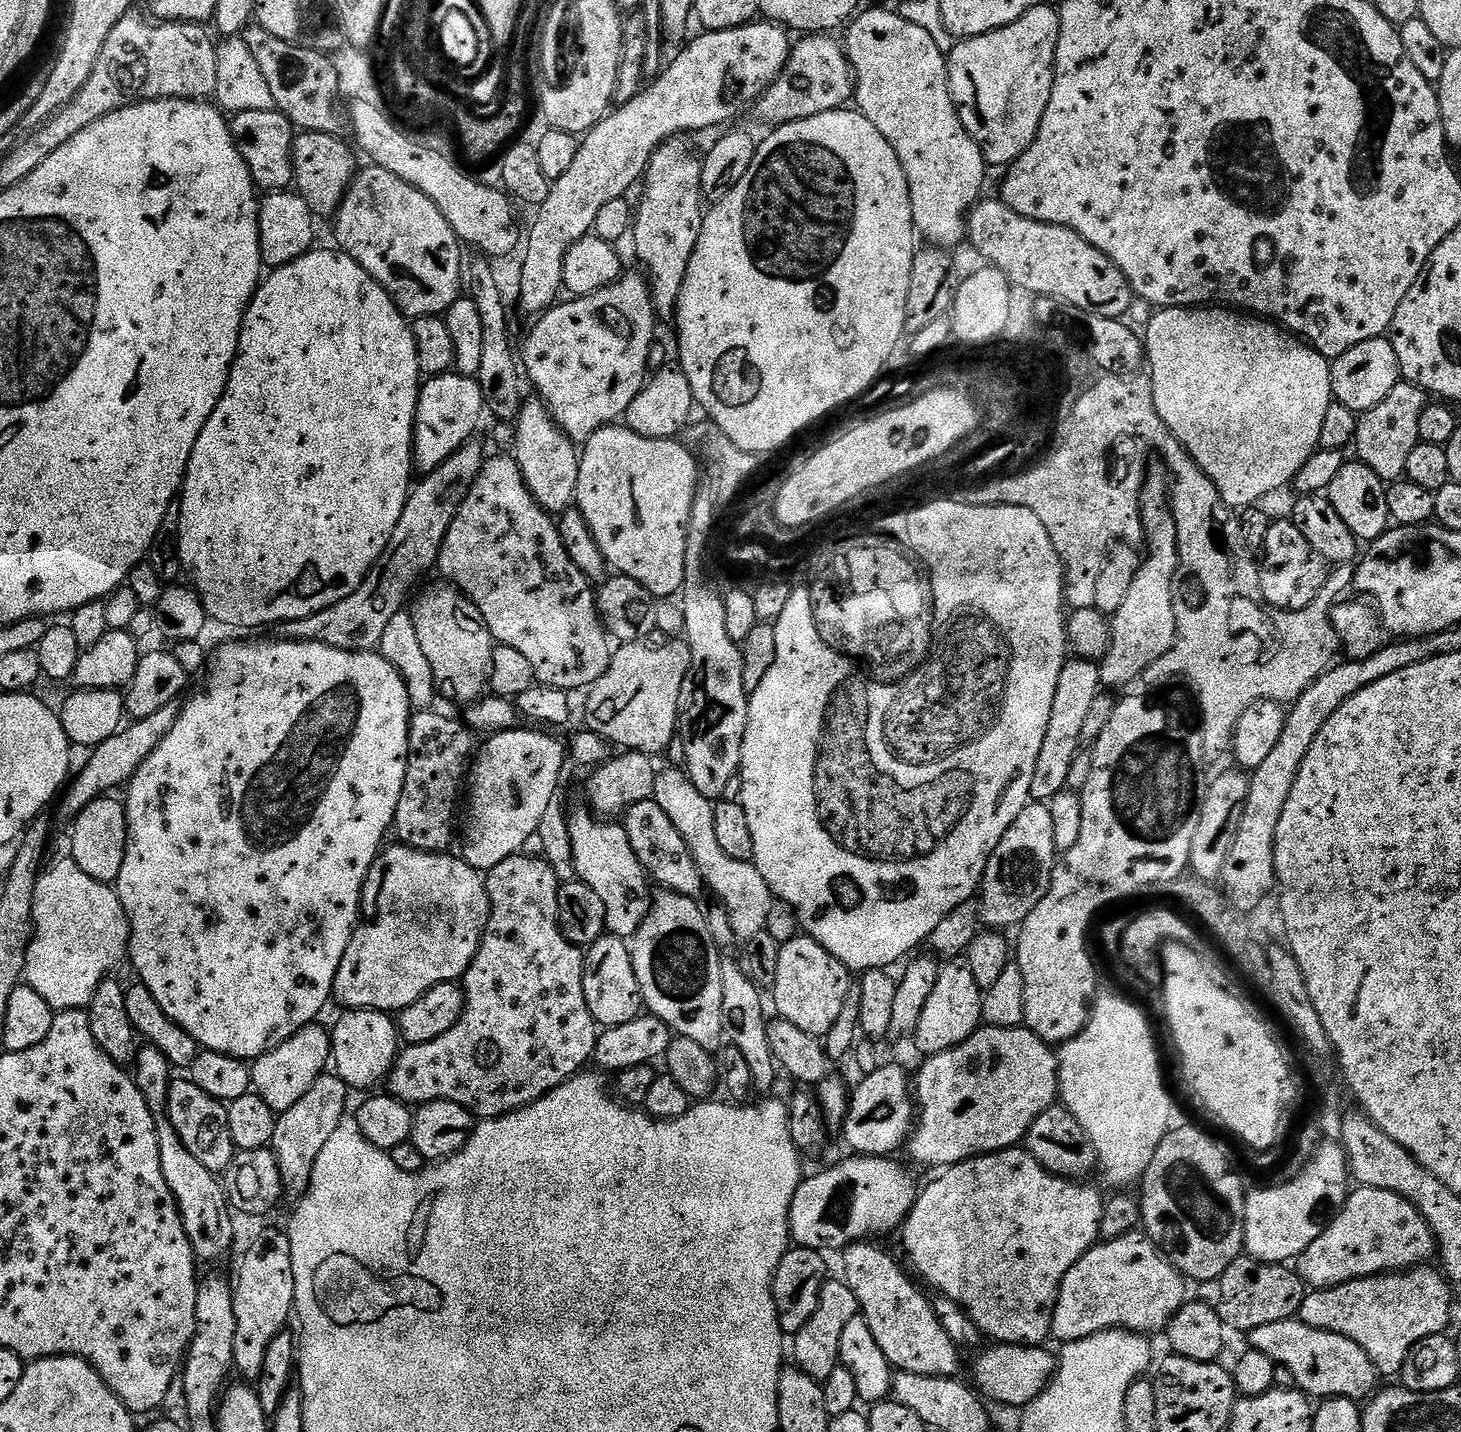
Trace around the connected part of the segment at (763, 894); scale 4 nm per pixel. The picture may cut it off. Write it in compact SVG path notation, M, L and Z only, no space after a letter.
M665 767L657 771L652 799L662 806L666 818L682 834L694 862L698 866L701 876L704 878L707 891L716 895L715 899L723 904L726 914L729 915L730 926L737 941L743 942L754 938L754 934L765 932L766 917L770 915L770 906L774 903L774 897L770 886L766 886L766 878L758 874L756 865L746 861L735 861L724 854L718 846L716 834L714 834L714 804L706 799L692 784L687 771L679 767Z

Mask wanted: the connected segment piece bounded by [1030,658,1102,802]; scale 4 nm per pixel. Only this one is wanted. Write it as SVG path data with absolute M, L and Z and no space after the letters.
M1072 658L1067 661L1058 678L1058 690L1054 690L1054 707L1050 709L1050 726L1046 726L1046 738L1042 738L1042 750L1038 753L1038 766L1034 766L1034 782L1030 782L1030 794L1036 802L1053 800L1059 792L1067 789L1067 774L1074 758L1081 749L1082 725L1086 714L1090 714L1090 706L1094 706L1094 698L1101 695L1099 663Z

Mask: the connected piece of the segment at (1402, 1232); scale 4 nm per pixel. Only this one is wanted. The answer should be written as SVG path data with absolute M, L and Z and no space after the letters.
M1360 1186L1349 1195L1344 1209L1328 1221L1322 1234L1298 1257L1298 1271L1309 1289L1323 1290L1367 1276L1419 1268L1427 1265L1437 1252L1426 1218L1409 1200L1390 1190Z

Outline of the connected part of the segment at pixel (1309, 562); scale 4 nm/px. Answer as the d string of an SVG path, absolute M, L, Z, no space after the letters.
M1288 518L1269 526L1264 536L1264 561L1261 559L1258 567L1264 602L1277 612L1300 612L1309 608L1314 598L1318 598L1322 586L1326 586L1330 571L1322 554L1306 542L1302 530L1298 530L1298 526L1294 526Z

